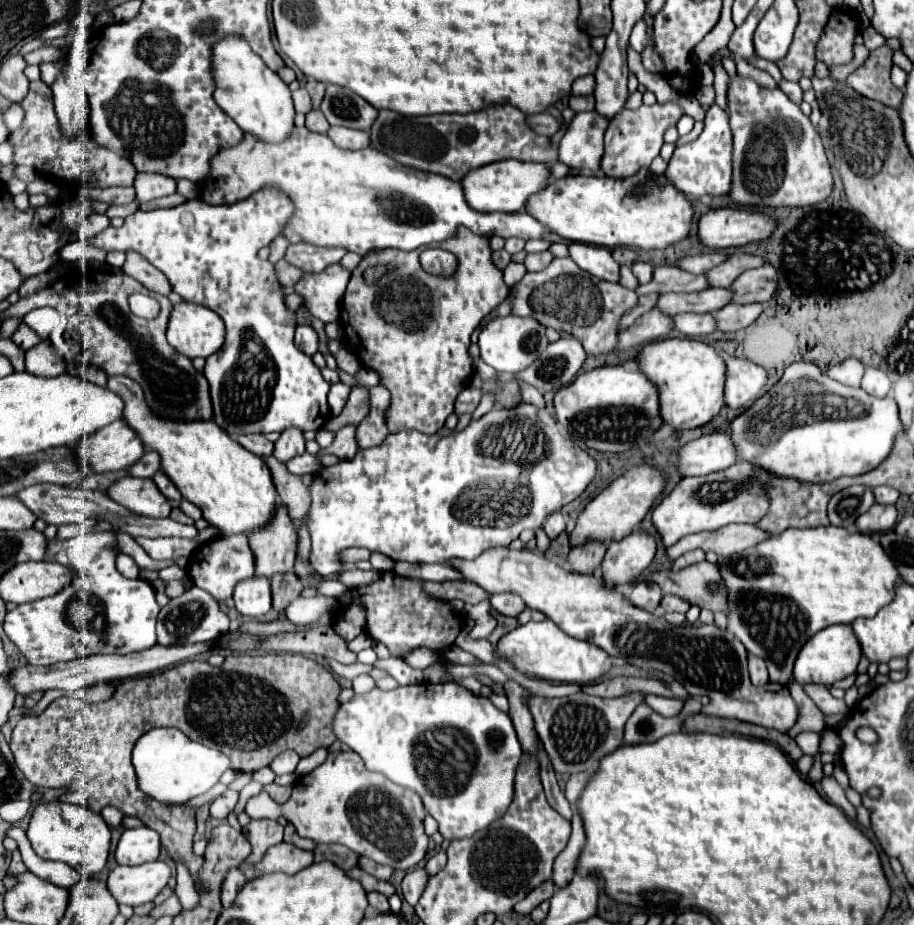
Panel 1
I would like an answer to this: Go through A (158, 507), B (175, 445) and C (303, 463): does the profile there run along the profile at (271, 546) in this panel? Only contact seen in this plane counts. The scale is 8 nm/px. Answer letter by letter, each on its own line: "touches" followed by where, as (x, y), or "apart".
A: apart
B: touches (270, 525)
C: apart

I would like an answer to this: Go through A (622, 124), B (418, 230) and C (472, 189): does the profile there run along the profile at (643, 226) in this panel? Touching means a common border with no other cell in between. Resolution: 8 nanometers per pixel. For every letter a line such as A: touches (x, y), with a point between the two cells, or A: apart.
A: touches (627, 174)
B: touches (539, 221)
C: touches (537, 193)

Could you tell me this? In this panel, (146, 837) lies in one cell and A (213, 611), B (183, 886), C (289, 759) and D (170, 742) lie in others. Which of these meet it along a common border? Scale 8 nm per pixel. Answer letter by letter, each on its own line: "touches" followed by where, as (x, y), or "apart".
A: apart
B: apart
C: apart
D: apart

